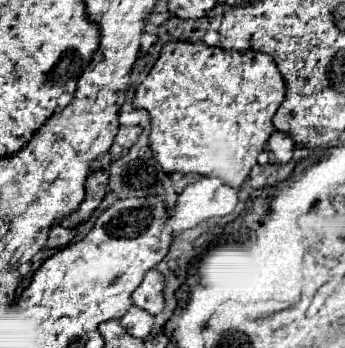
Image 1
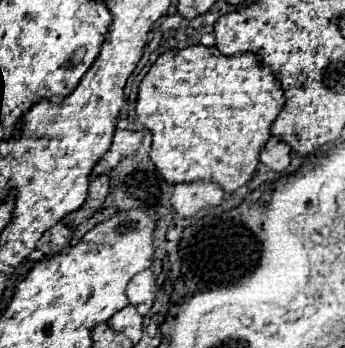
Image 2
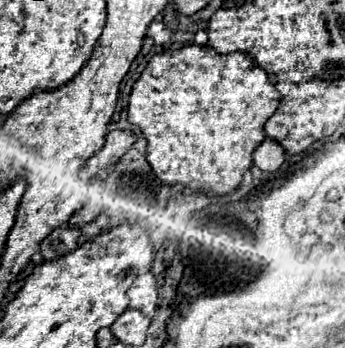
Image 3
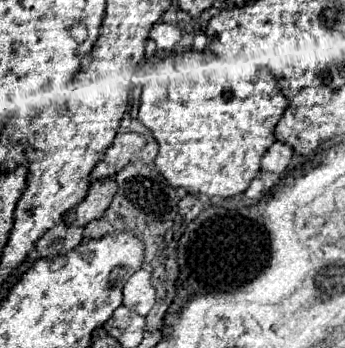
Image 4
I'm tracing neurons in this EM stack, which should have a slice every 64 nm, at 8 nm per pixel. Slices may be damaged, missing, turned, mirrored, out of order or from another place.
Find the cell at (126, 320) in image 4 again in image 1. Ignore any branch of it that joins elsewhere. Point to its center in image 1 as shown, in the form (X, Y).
(138, 322)

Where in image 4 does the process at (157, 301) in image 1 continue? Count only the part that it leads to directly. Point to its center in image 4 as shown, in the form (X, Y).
(138, 295)

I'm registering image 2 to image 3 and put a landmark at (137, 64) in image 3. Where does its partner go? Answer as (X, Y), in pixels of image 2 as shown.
(142, 66)

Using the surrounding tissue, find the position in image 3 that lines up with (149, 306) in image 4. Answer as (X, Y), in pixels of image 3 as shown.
(149, 309)

